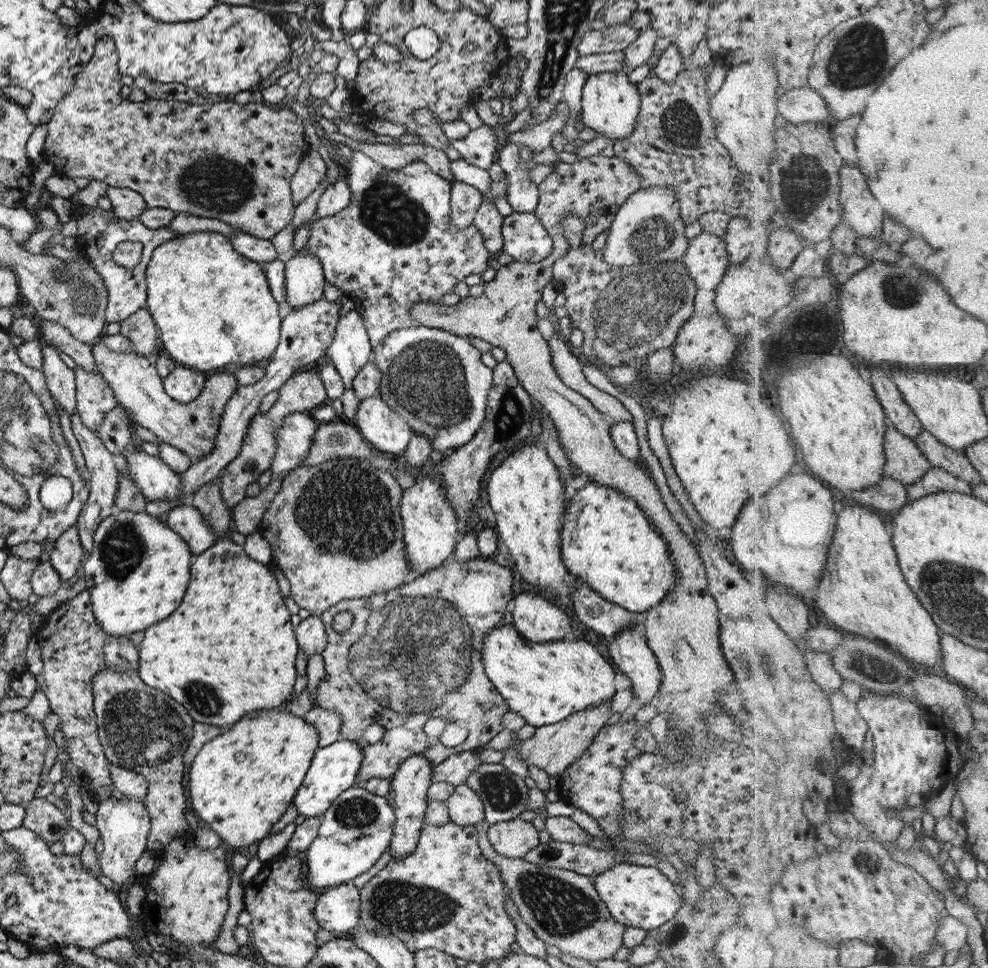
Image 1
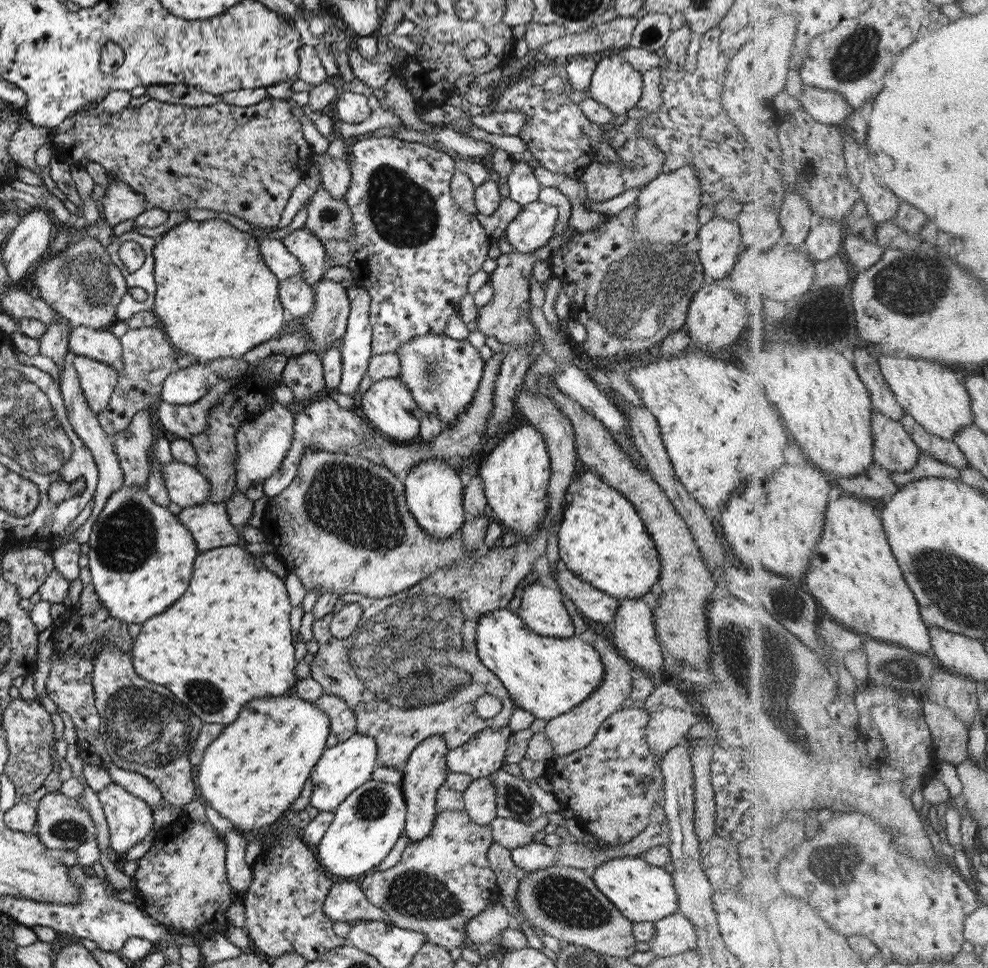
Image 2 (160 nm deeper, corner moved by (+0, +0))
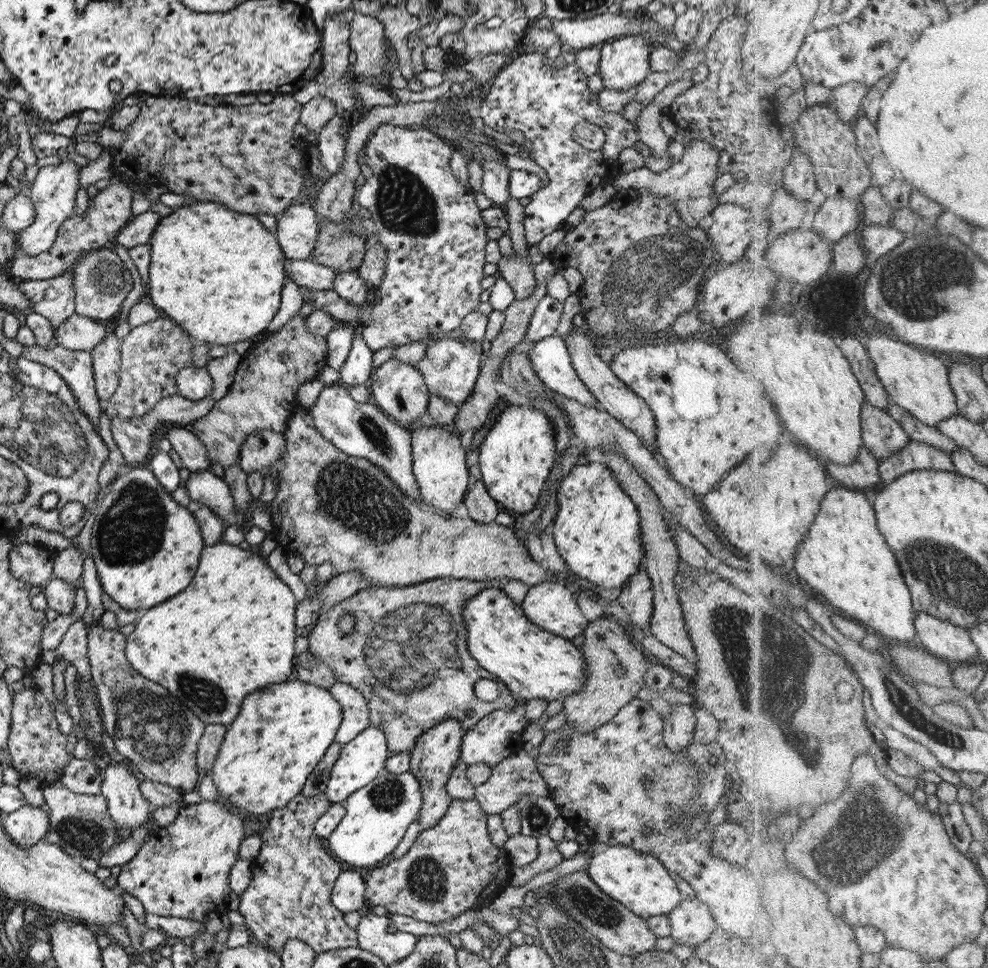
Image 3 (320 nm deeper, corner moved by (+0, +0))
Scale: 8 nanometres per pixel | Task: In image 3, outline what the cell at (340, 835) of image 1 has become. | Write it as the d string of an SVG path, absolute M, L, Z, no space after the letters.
M383 769L371 782L352 792L344 801L345 814L334 831L323 840L333 858L349 866L375 866L388 859L407 827L417 818L422 794L419 781L409 770L402 773Z

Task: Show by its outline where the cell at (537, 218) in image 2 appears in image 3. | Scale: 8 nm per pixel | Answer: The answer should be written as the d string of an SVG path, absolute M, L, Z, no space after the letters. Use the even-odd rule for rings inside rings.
M521 53L515 60L507 61L501 69L493 76L486 86L485 96L481 102L479 116L489 128L497 133L507 135L513 131L519 131L523 137L531 144L531 156L535 164L545 170L548 184L534 192L531 201L523 208L522 225L527 245L536 243L557 230L565 218L578 206L580 200L583 200L585 194L597 188L599 185L606 184L607 181L619 172L617 154L623 148L631 148L636 144L636 132L633 123L628 123L623 115L615 112L603 112L597 104L595 92L589 92L585 74L581 74L577 67L569 64L562 70L551 70L547 56L541 53ZM529 74L533 80L545 80L547 84L529 84ZM577 122L587 122L596 124L605 134L605 140L601 142L603 146L599 150L588 150L582 148L571 139L570 133Z

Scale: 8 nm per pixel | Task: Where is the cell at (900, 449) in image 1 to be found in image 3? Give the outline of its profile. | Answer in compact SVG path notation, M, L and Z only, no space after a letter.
M865 402L861 416L864 444L878 460L900 451L911 440L901 423L897 422L886 409Z

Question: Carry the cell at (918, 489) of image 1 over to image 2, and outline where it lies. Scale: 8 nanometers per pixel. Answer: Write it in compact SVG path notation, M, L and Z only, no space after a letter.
M921 452L918 463L907 472L891 473L890 477L898 484L899 487L906 485L915 479L939 477L944 479L960 480L960 469L941 462L936 458L929 456L925 452Z

